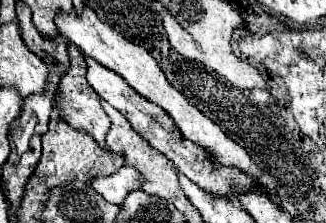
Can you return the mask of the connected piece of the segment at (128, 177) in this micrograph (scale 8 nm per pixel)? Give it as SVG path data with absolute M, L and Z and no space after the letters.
M127 163L113 175L107 177L93 177L89 179L89 185L109 203L121 205L125 201L125 195L133 189L139 189L139 175L137 171L133 171L133 167L129 167Z

